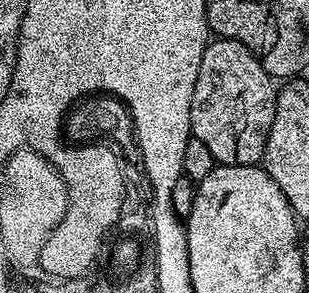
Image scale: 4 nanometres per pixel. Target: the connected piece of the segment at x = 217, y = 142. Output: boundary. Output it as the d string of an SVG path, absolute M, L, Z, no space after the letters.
M212 38L201 57L197 85L193 85L191 134L208 147L209 153L213 153L216 164L224 167L254 167L262 164L265 145L269 141L269 129L273 125L276 94L276 80L272 79L271 74L263 68L259 56L232 39Z

